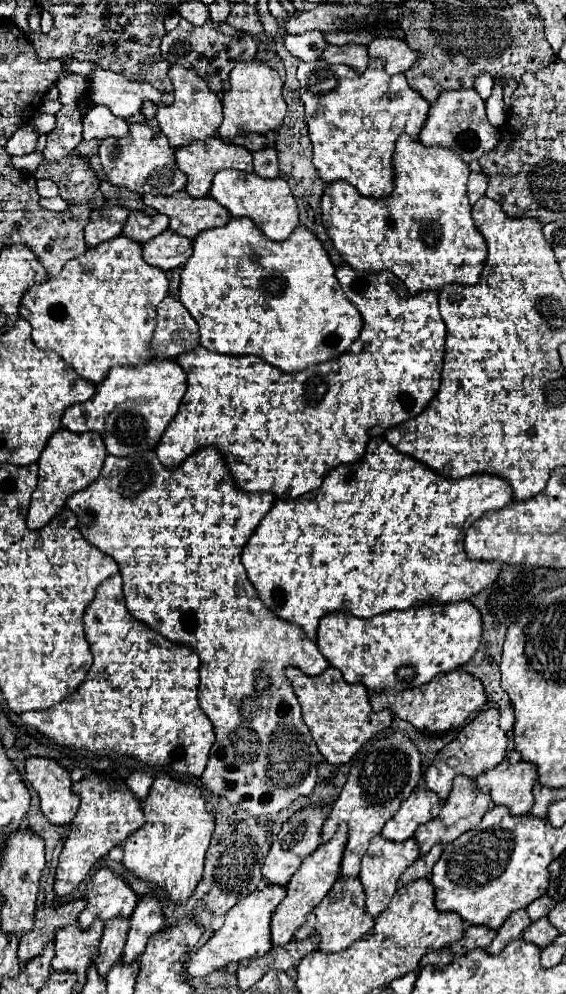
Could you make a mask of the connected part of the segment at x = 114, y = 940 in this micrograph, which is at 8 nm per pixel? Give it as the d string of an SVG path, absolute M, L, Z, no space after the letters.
M129 920L109 922L109 926L105 926L105 932L99 944L99 954L95 958L95 968L101 978L105 978L111 966L121 958L127 930L129 930Z

